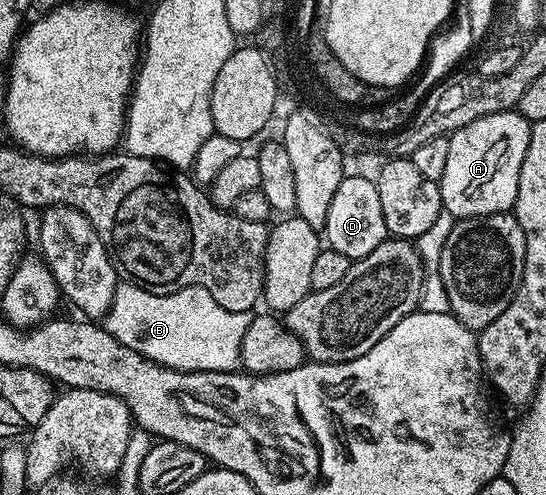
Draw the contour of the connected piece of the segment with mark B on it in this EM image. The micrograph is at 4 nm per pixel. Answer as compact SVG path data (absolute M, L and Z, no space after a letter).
M120 282L102 326L122 346L130 346L155 364L179 372L230 372L240 364L242 338L251 321L249 313L218 306L205 288L183 288L159 296L137 284Z

